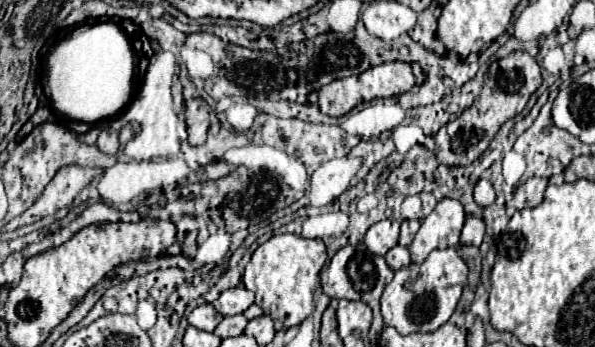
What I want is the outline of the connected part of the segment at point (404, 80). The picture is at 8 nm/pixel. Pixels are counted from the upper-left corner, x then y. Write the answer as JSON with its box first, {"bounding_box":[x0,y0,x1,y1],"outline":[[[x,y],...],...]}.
{"bounding_box":[319,62,415,116],"outline":[[[387,62],[381,66],[375,66],[359,76],[351,78],[339,78],[319,90],[319,108],[327,116],[343,116],[349,110],[353,110],[357,104],[371,102],[375,98],[389,98],[389,96],[399,96],[409,92],[415,86],[415,76],[411,72],[411,66],[407,62]]]}

